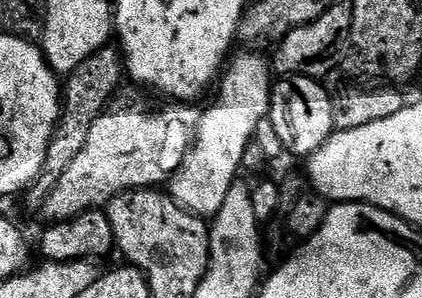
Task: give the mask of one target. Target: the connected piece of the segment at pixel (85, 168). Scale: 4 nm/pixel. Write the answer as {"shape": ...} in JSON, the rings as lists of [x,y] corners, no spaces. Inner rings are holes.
{"shape":[[[168,103],[160,113],[160,121],[156,121],[154,110],[139,109],[136,105],[128,105],[117,113],[101,113],[94,127],[90,127],[90,135],[86,135],[86,147],[78,151],[78,159],[70,163],[39,206],[38,213],[45,217],[45,222],[69,221],[83,213],[103,210],[120,193],[163,186],[160,184],[165,184],[180,168],[182,154],[190,145],[189,134],[187,137],[176,133],[179,108],[179,104]]]}

